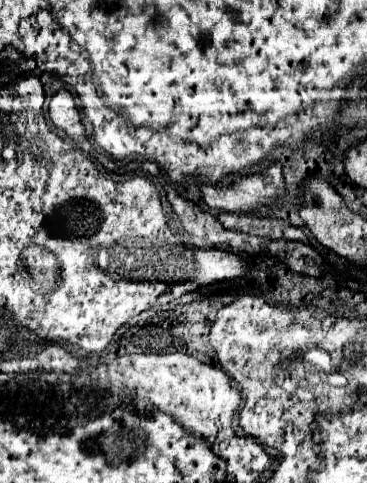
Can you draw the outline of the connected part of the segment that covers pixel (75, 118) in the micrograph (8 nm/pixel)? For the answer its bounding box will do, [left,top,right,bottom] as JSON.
[48,90,84,138]

